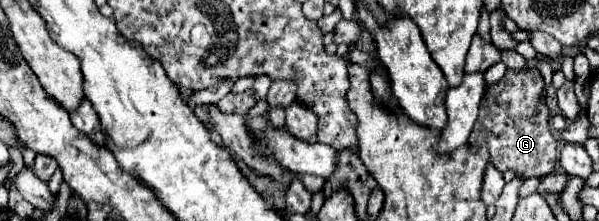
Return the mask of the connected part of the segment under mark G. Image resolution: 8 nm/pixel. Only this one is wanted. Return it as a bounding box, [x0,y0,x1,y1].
[470,64,556,180]

